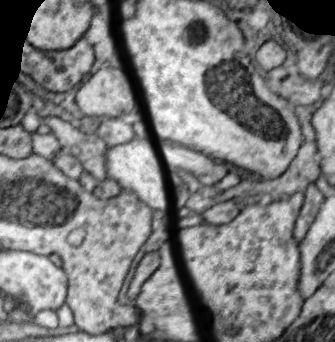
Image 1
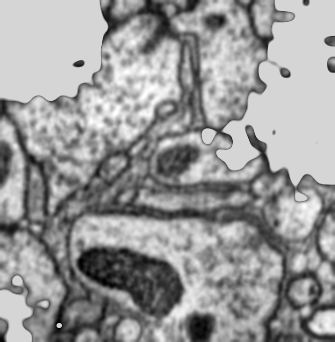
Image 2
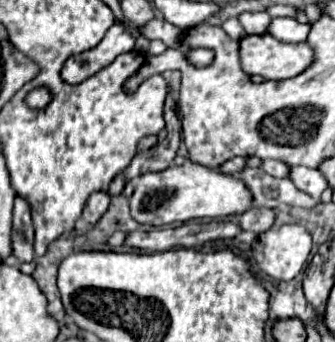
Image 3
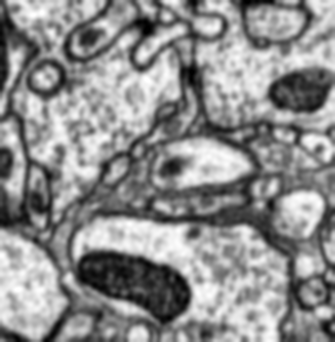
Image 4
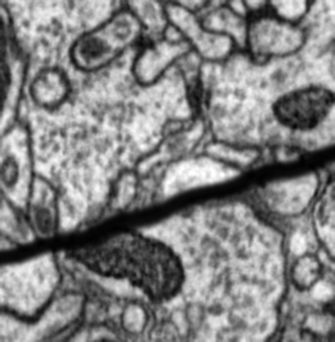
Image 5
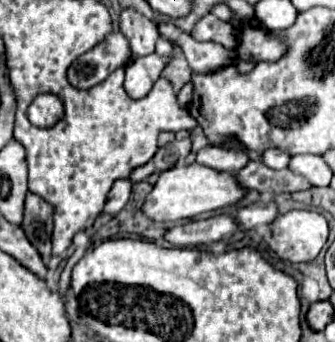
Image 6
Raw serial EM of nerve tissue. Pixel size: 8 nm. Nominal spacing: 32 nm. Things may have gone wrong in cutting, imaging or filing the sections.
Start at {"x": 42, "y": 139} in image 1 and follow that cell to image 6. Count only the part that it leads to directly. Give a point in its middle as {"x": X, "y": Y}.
{"x": 317, "y": 174}

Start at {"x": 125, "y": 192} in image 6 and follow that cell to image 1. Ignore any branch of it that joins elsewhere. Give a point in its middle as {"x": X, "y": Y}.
{"x": 218, "y": 213}

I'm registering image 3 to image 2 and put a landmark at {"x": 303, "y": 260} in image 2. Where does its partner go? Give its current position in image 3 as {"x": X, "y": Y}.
{"x": 288, "y": 301}

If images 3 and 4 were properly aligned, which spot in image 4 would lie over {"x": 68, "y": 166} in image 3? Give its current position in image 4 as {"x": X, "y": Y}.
{"x": 85, "y": 139}

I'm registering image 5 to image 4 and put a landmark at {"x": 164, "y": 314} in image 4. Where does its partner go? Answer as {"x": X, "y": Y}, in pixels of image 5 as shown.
{"x": 158, "y": 296}

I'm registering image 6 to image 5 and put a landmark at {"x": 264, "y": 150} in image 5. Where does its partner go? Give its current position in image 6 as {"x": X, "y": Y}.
{"x": 257, "y": 154}

